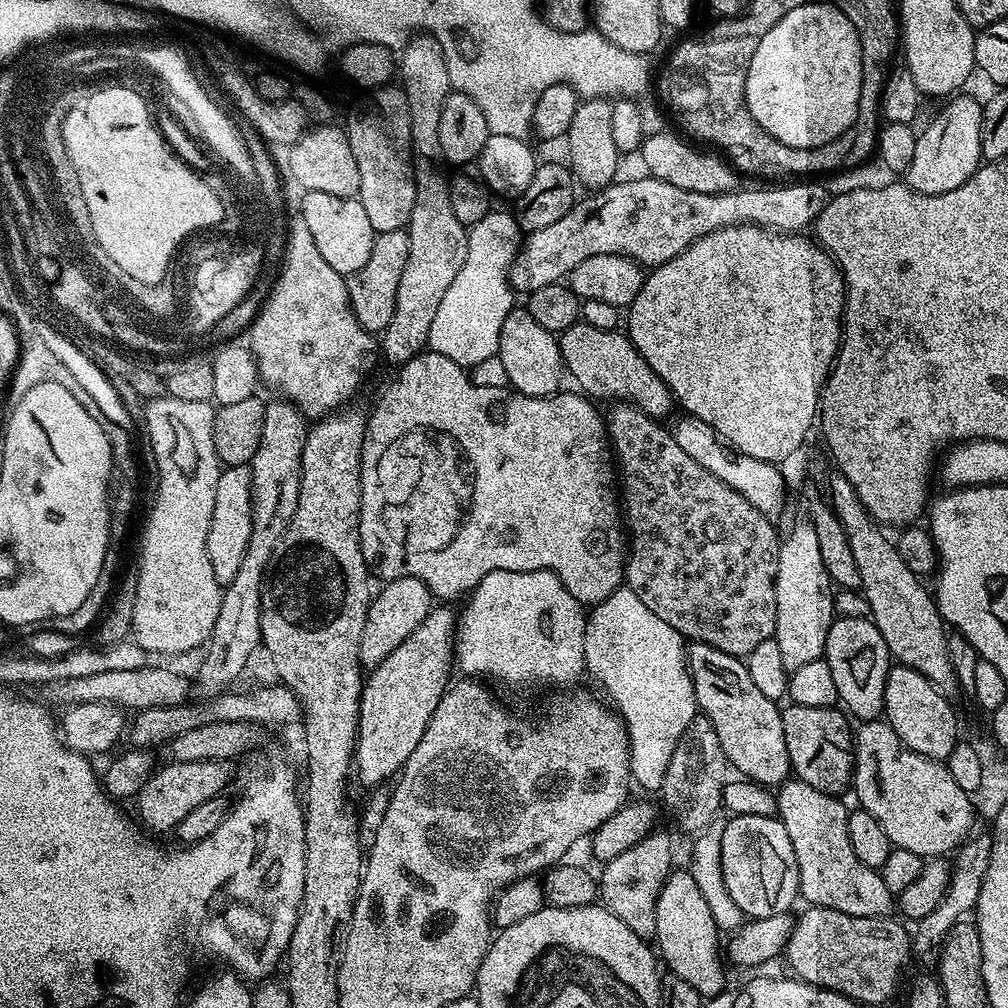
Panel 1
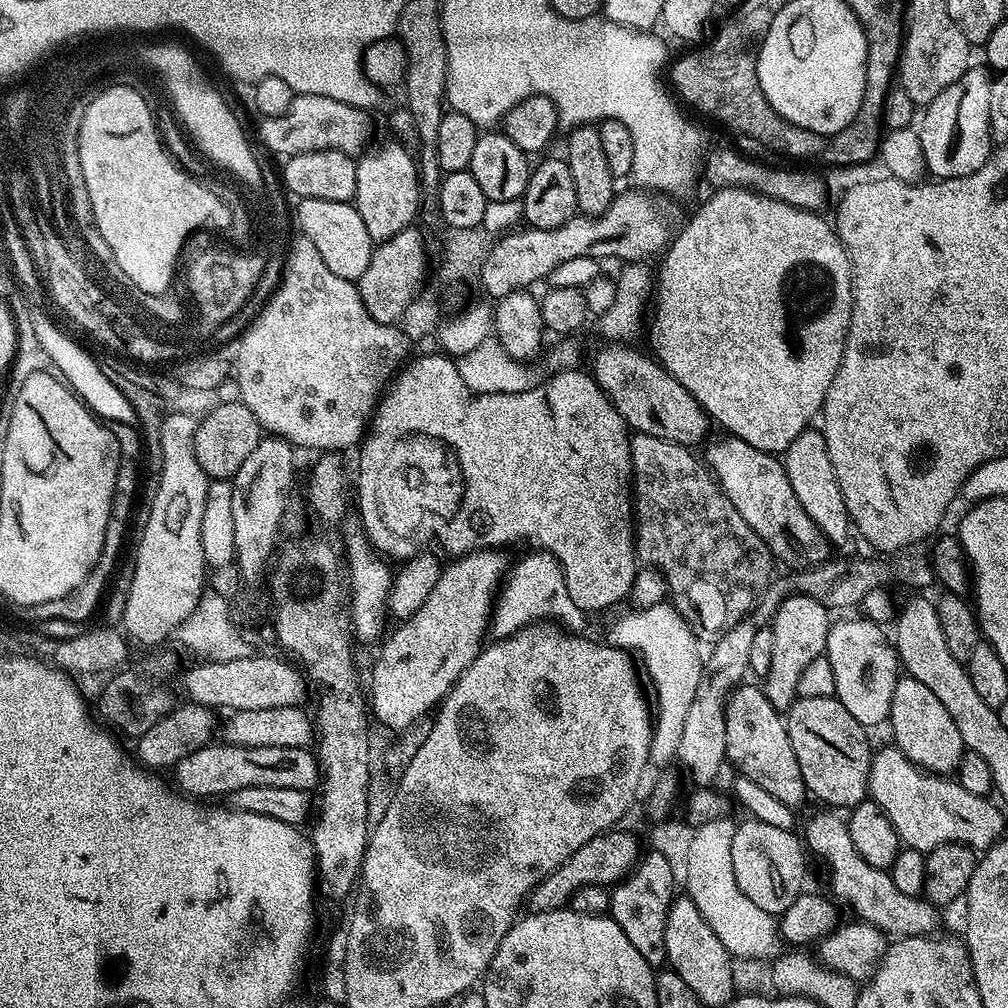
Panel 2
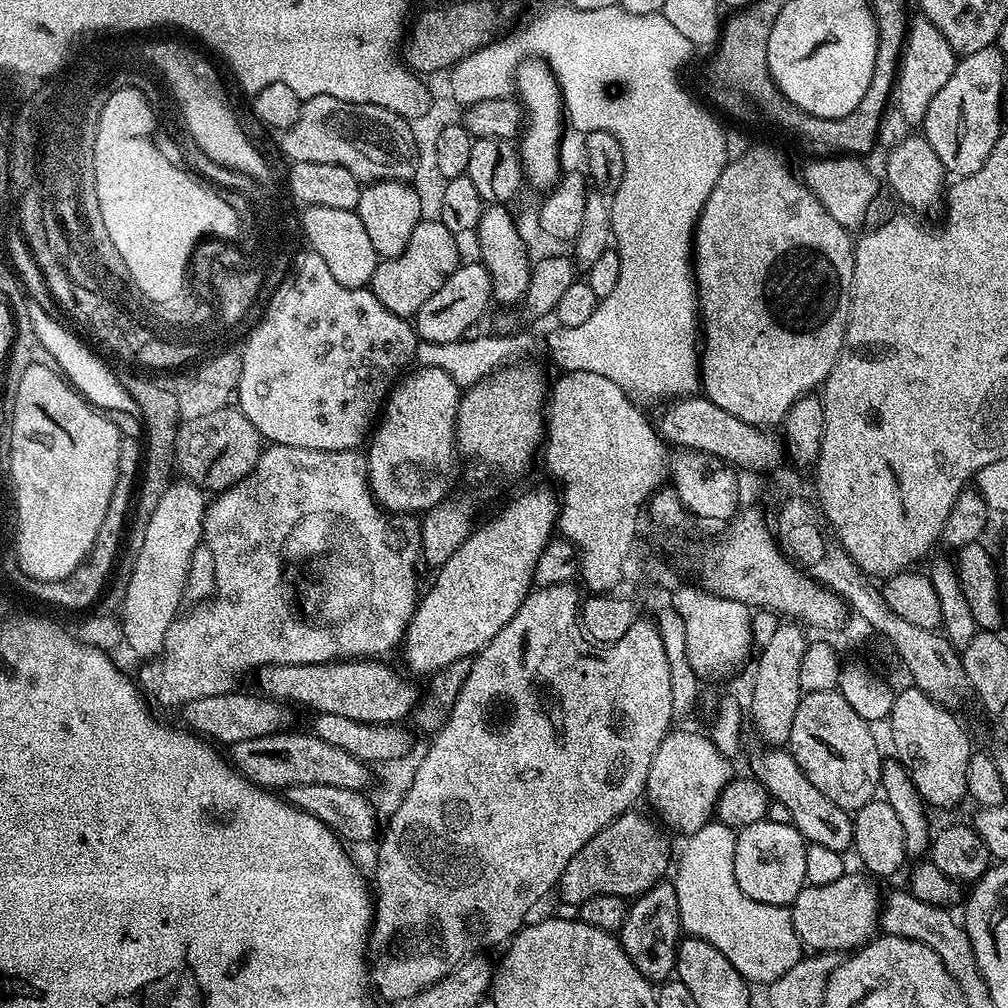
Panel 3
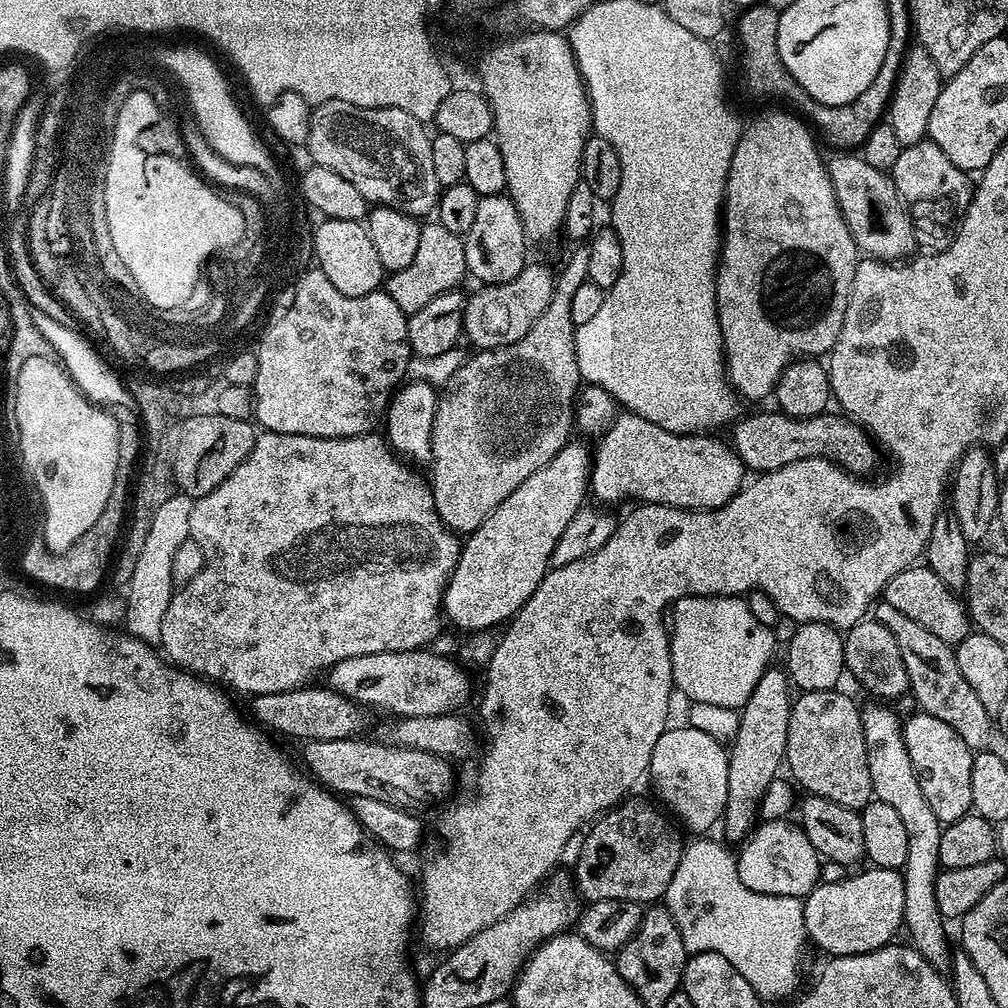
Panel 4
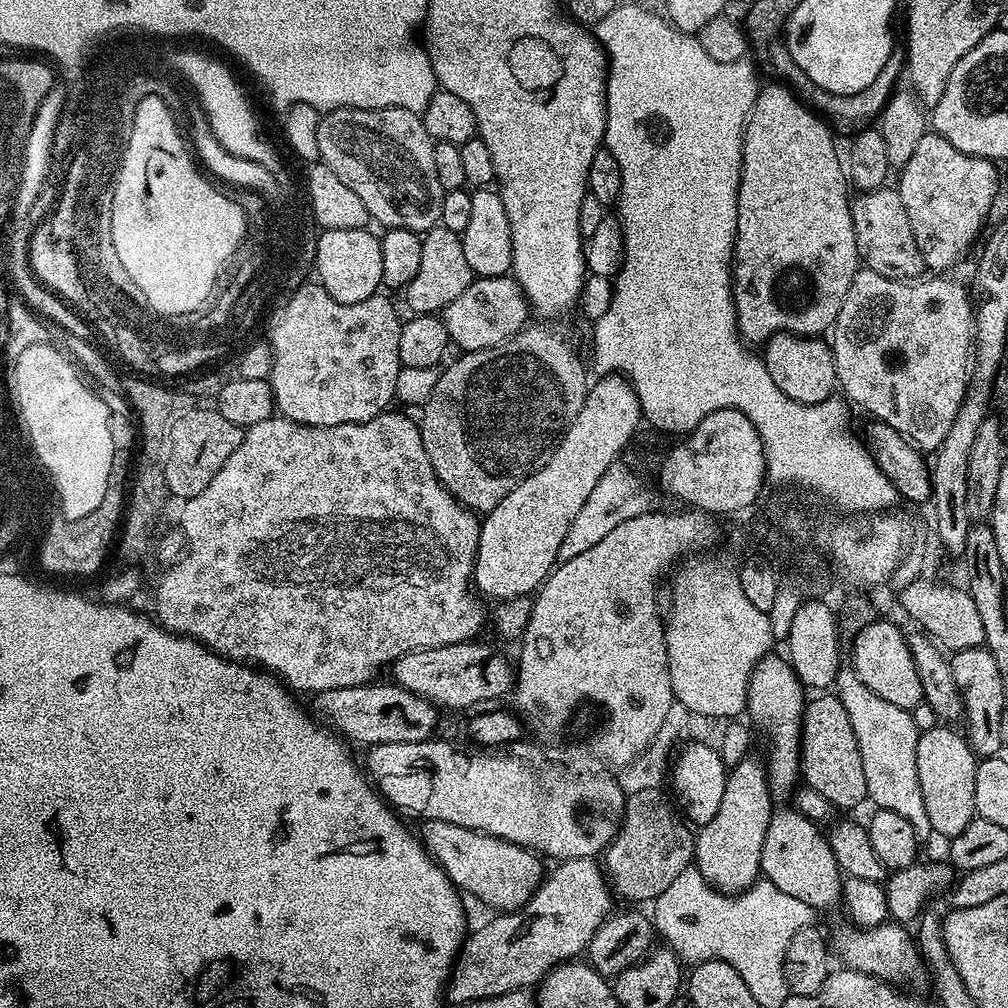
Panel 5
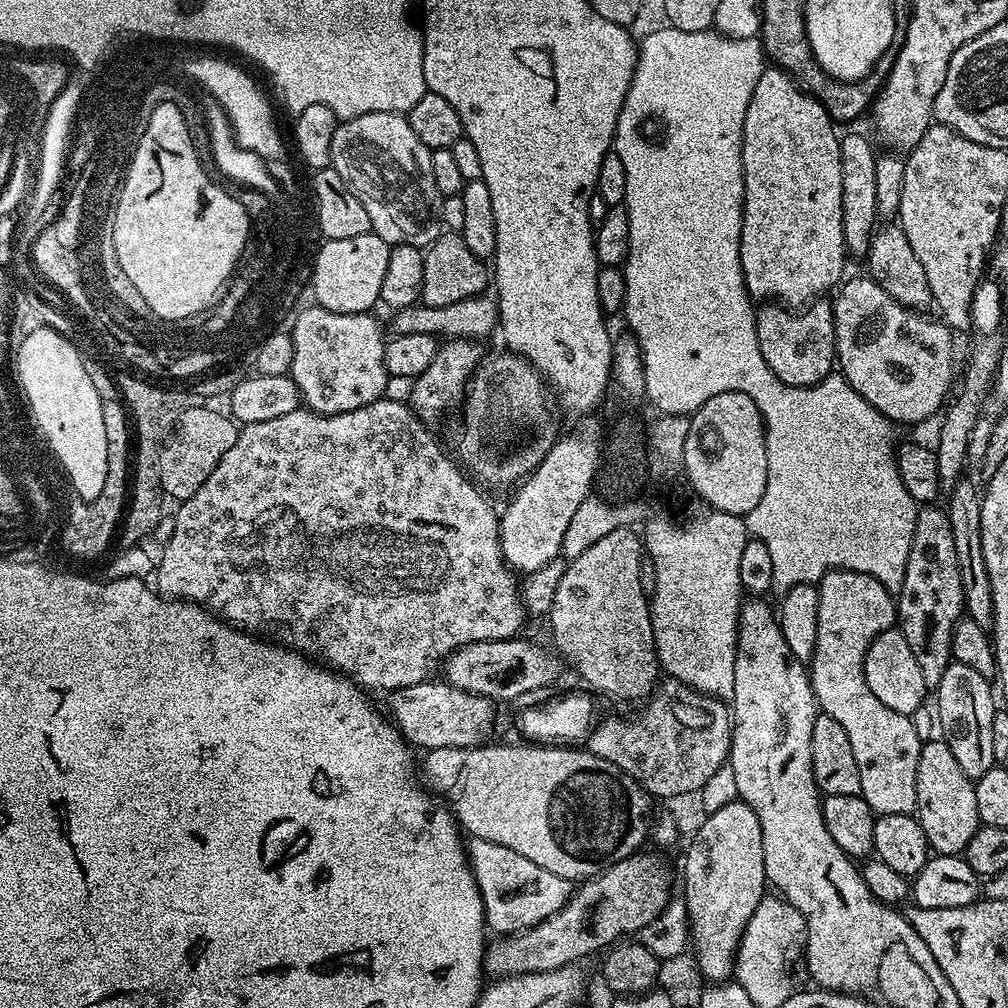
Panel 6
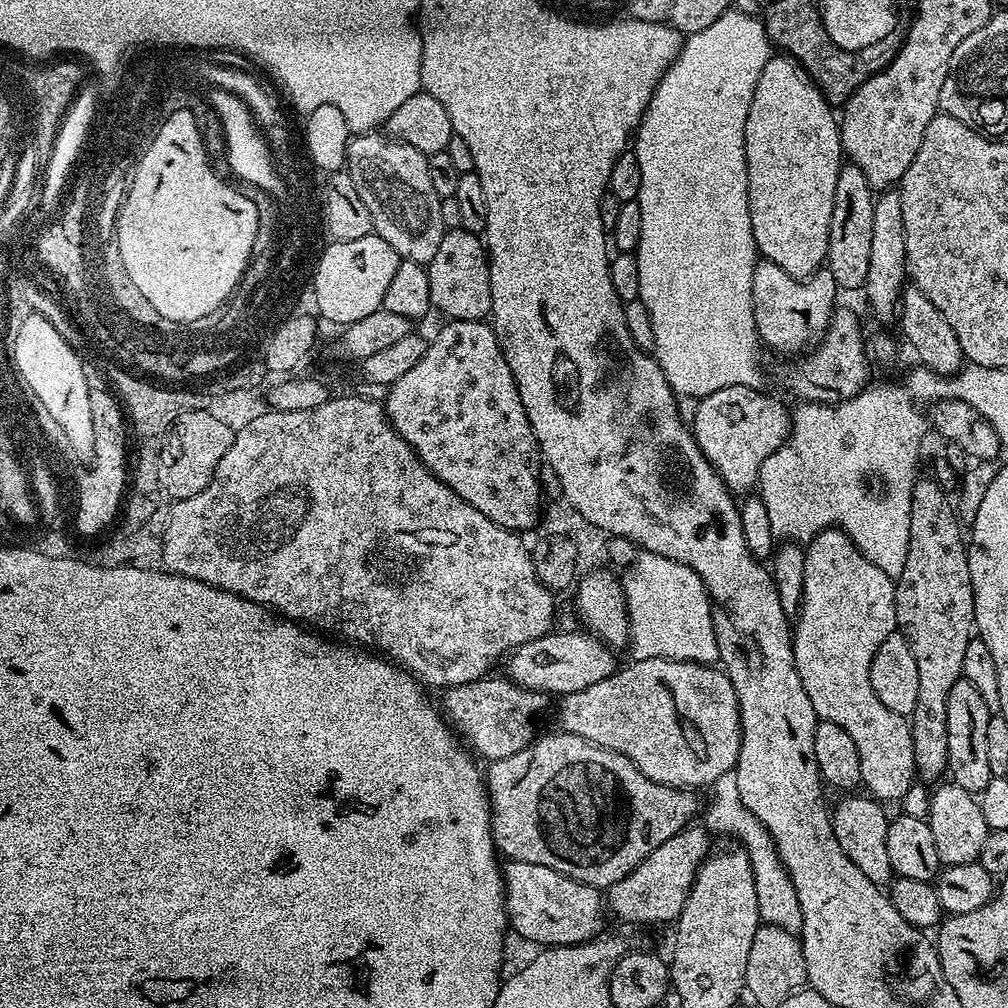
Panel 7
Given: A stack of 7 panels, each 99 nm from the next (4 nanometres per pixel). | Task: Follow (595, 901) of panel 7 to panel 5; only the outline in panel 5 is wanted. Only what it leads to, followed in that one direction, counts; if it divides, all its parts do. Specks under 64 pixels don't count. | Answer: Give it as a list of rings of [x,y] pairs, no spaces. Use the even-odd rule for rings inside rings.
[[[424,820],[421,825],[418,828],[420,843],[452,879],[457,889],[464,894],[469,892],[488,908],[496,908],[492,910],[497,913],[507,914],[523,908],[540,889],[546,868],[540,865],[541,857],[537,853],[512,844],[509,840],[488,836],[485,832],[475,832],[466,826],[454,826],[454,822]]]

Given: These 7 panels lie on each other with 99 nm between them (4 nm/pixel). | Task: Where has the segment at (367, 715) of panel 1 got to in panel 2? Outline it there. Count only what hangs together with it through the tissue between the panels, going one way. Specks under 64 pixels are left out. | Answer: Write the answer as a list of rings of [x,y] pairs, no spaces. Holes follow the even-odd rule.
[[[485,550],[483,552],[470,552],[467,556],[461,556],[451,561],[452,565],[445,567],[438,578],[438,586],[434,586],[434,590],[430,590],[430,598],[426,598],[426,602],[422,602],[422,606],[418,606],[418,610],[408,620],[403,621],[399,626],[387,633],[386,639],[379,645],[380,657],[376,660],[376,665],[372,668],[372,696],[370,692],[370,712],[380,724],[385,724],[388,728],[393,728],[393,733],[399,734],[403,730],[410,728],[417,722],[425,719],[424,715],[431,713],[433,709],[439,705],[444,699],[444,695],[452,689],[458,682],[461,674],[468,669],[470,662],[474,662],[474,658],[479,654],[480,649],[485,647],[486,639],[490,632],[490,621],[494,611],[494,601],[497,599],[498,593],[502,587],[502,581],[505,579],[506,573],[510,568],[510,560],[507,560],[505,553],[500,550]]]

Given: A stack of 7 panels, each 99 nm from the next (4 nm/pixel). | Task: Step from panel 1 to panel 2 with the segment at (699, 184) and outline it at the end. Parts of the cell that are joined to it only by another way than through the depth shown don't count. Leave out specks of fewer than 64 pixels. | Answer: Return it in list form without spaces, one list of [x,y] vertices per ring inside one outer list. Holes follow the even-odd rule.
[[[720,144],[709,151],[702,160],[702,176],[712,183],[713,189],[745,188],[754,194],[769,196],[775,200],[786,202],[795,208],[804,208],[807,212],[819,213],[820,208],[828,204],[828,188],[820,176],[812,172],[799,172],[796,168],[767,168],[760,160],[731,148],[728,144]]]

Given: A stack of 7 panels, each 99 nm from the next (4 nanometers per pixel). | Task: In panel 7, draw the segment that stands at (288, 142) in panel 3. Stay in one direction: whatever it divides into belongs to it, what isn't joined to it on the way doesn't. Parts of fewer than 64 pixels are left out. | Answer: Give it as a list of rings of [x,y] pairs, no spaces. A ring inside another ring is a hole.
[[[373,130],[363,134],[356,134],[348,142],[348,158],[346,170],[350,174],[350,182],[354,182],[354,190],[362,198],[366,210],[370,210],[372,227],[375,235],[381,236],[400,255],[401,260],[418,262],[427,266],[438,251],[445,234],[445,226],[440,213],[442,197],[434,194],[434,186],[430,183],[430,166],[428,157],[423,152],[414,150],[414,146],[406,146],[400,140],[393,140],[387,134]]]

